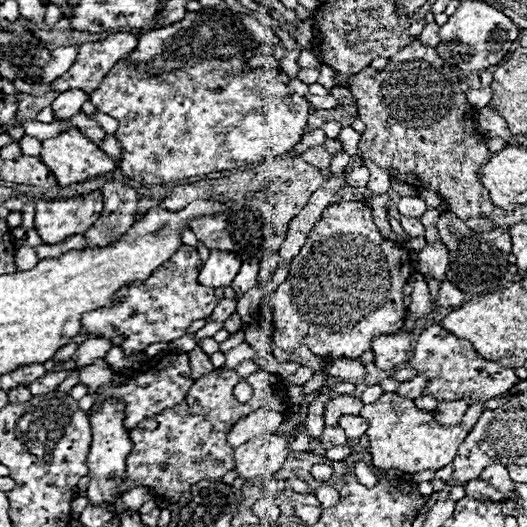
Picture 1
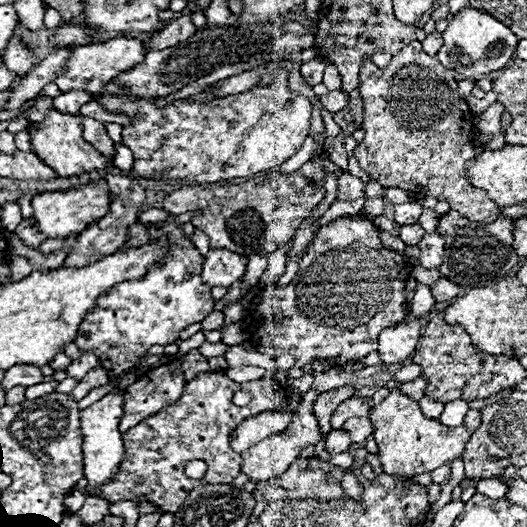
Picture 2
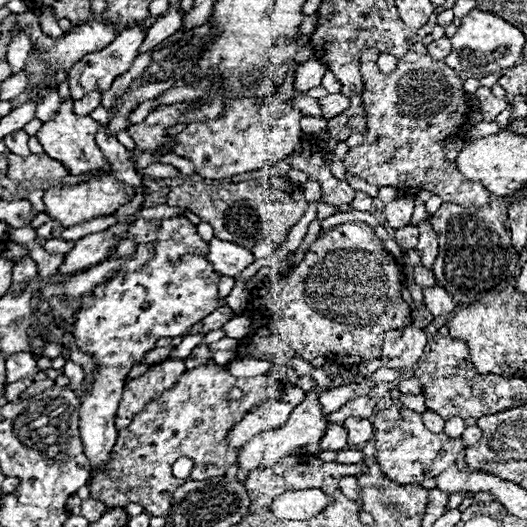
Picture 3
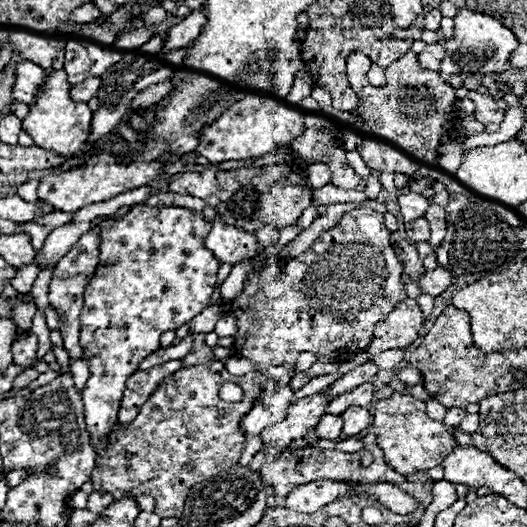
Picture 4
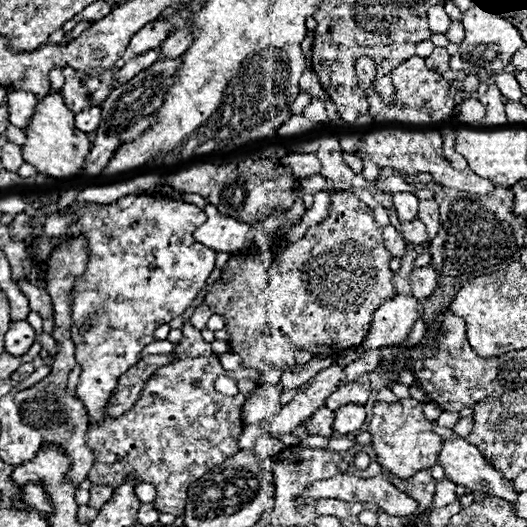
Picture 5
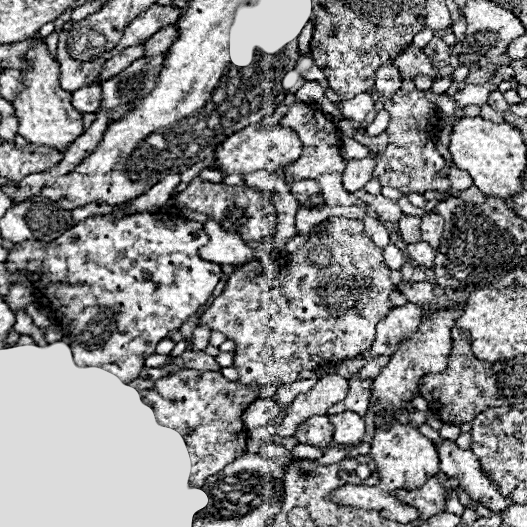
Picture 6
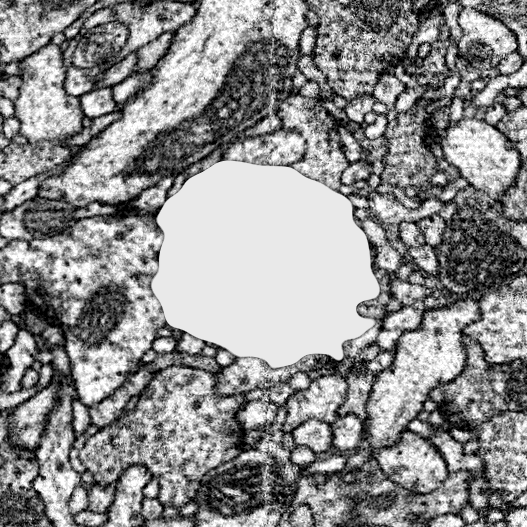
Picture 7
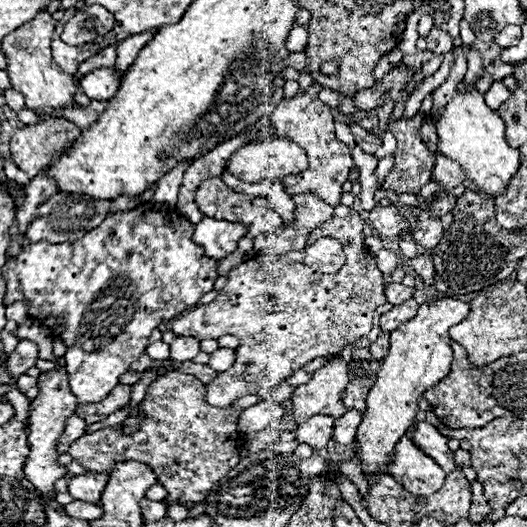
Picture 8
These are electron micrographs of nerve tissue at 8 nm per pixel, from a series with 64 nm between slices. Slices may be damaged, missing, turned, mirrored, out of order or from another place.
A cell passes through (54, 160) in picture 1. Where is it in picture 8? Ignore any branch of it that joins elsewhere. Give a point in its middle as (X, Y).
(45, 86)

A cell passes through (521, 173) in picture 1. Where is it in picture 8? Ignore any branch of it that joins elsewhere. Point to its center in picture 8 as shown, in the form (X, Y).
(468, 130)

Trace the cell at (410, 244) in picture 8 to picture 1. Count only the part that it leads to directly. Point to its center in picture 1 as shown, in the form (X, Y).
(411, 207)

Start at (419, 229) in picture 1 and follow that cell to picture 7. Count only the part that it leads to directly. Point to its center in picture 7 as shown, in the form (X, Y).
(425, 256)

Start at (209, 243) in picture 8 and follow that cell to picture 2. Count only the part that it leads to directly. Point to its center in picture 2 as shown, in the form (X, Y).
(223, 268)

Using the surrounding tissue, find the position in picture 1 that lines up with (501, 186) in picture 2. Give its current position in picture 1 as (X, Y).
(502, 186)

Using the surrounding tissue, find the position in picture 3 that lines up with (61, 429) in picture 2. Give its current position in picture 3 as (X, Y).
(62, 429)

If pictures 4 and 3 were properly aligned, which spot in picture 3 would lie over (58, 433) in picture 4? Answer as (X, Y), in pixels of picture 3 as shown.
(55, 440)

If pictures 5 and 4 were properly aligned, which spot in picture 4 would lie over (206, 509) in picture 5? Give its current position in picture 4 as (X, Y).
(208, 513)

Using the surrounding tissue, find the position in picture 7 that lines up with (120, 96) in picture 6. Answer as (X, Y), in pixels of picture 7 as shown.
(124, 99)

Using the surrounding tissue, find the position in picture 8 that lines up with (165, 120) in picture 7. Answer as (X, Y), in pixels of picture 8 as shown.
(163, 112)

